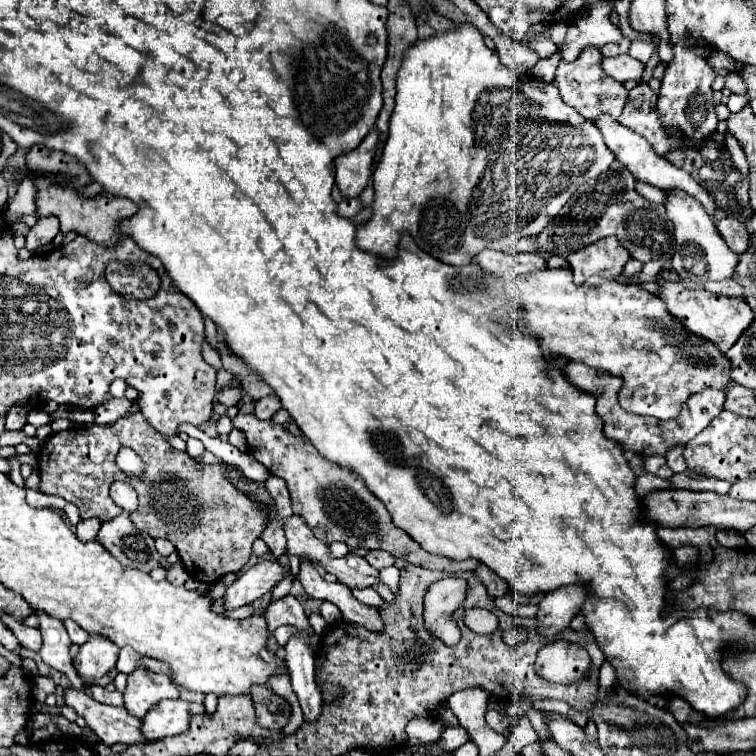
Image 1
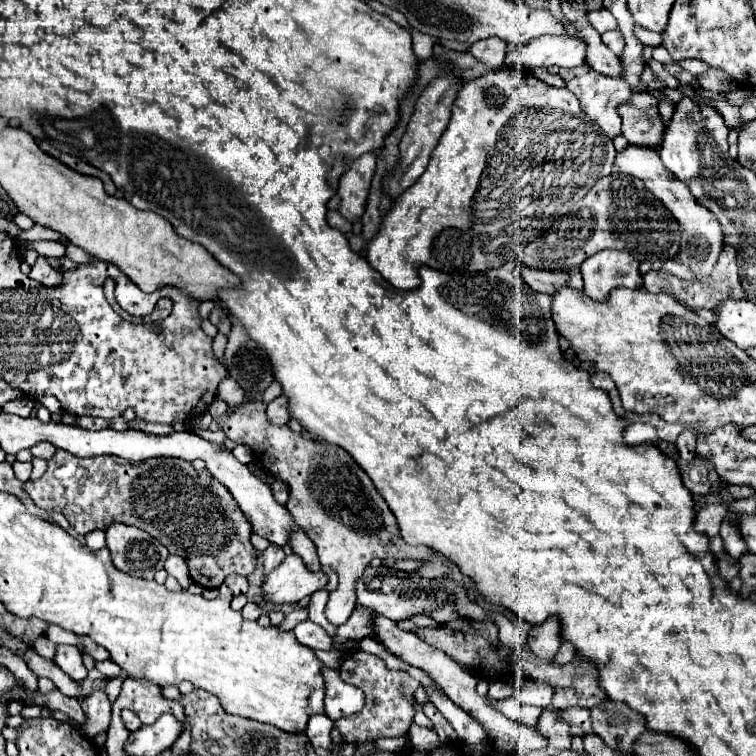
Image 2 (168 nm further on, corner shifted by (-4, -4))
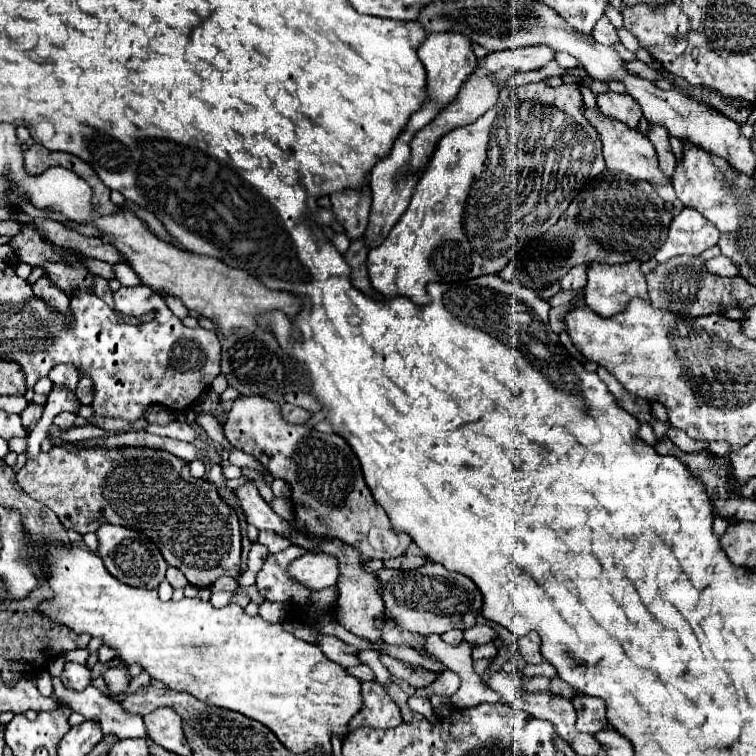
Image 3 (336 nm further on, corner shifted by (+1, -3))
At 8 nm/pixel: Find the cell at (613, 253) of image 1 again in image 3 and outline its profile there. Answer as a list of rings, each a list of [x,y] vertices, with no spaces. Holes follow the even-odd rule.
[[[625,263],[625,265],[591,265],[589,267],[589,281],[583,289],[585,305],[593,309],[601,317],[613,317],[617,313],[623,313],[631,299],[639,297],[643,301],[649,301],[647,295],[647,283],[645,275],[641,273],[641,263]]]

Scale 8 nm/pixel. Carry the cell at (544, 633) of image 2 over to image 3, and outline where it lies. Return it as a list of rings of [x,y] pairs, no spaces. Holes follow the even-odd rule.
[[[521,637],[517,645],[519,645],[519,653],[523,655],[523,659],[525,659],[527,663],[537,665],[537,663],[543,661],[543,657],[541,657],[541,641],[539,641],[539,637]]]

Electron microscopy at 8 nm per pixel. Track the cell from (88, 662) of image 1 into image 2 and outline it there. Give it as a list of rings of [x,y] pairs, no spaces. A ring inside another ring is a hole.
[[[94,688],[92,694],[88,694],[86,698],[80,700],[88,720],[80,726],[82,734],[86,738],[92,738],[96,736],[98,732],[104,732],[108,730],[108,724],[110,724],[110,702],[108,702],[108,696],[104,690],[100,688]]]

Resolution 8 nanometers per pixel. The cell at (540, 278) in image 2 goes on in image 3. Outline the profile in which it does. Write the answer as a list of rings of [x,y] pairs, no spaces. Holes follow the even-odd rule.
[[[577,265],[577,267],[573,267],[559,283],[551,285],[549,289],[545,289],[545,291],[541,293],[541,297],[543,297],[543,299],[549,299],[549,297],[555,295],[559,289],[563,289],[563,291],[579,291],[579,289],[583,289],[585,285],[587,285],[587,265]]]

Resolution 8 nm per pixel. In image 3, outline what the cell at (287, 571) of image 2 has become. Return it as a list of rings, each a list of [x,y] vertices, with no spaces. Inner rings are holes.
[[[307,553],[289,565],[289,577],[309,589],[327,589],[337,583],[339,559],[327,553]]]

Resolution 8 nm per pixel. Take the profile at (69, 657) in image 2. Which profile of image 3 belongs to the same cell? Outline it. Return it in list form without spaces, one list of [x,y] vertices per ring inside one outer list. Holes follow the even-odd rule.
[[[67,663],[65,671],[61,675],[63,685],[67,685],[67,689],[75,689],[75,691],[83,691],[87,685],[91,685],[91,673],[85,665],[79,663]]]

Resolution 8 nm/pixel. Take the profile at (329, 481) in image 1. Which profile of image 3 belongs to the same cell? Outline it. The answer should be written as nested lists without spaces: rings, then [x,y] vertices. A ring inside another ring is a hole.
[[[239,395],[229,411],[227,423],[225,423],[225,435],[231,441],[233,447],[241,449],[247,455],[253,455],[263,463],[263,467],[275,477],[283,479],[291,485],[291,505],[297,515],[297,527],[305,529],[309,537],[335,537],[341,539],[343,543],[359,549],[361,557],[365,559],[391,559],[405,554],[412,539],[405,533],[397,533],[391,527],[391,521],[383,507],[373,499],[369,487],[365,485],[361,465],[357,455],[353,453],[351,445],[337,433],[321,433],[313,427],[307,425],[291,425],[283,421],[279,413],[279,405],[261,397],[261,395],[251,395],[243,397]]]

